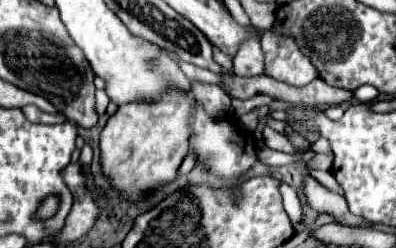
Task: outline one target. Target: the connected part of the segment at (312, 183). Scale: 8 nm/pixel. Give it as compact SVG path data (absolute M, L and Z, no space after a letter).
M311 175L303 177L303 195L307 199L307 205L317 211L317 213L327 213L335 217L335 223L339 225L347 225L347 227L361 227L361 229L371 229L371 223L363 217L357 217L349 211L345 197L341 197L339 193L323 187L317 179L313 179Z

